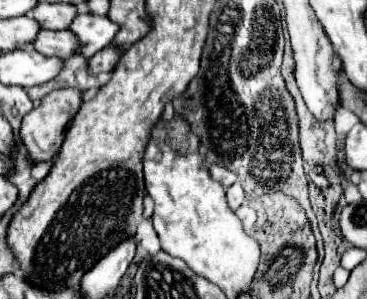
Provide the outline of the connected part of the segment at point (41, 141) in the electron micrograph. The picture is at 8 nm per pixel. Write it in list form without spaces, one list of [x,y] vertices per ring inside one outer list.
[[[59,89],[59,91],[51,91],[49,95],[45,95],[39,103],[39,107],[31,109],[21,123],[21,143],[27,149],[27,157],[31,163],[43,163],[43,161],[51,161],[61,147],[61,141],[65,137],[65,131],[71,123],[71,119],[75,117],[75,113],[81,107],[81,95],[77,89]]]

